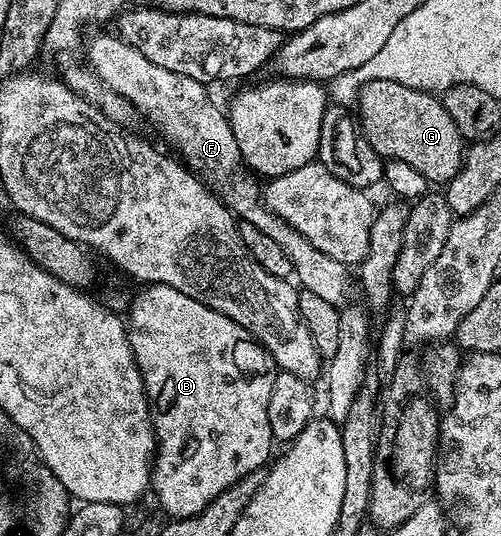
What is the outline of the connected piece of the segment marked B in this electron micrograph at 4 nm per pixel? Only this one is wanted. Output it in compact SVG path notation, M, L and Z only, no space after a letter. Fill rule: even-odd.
M147 284L139 289L142 290L138 294L135 292L130 302L126 334L130 340L132 355L136 359L138 370L142 372L146 398L150 404L150 418L154 424L156 452L152 466L152 493L158 496L163 511L170 513L166 515L171 518L191 517L204 511L204 507L208 507L208 503L212 503L212 499L216 499L216 495L228 491L228 487L232 487L237 481L244 479L244 475L259 472L271 460L270 448L275 448L276 442L272 435L272 427L268 427L268 398L272 396L276 366L270 352L248 331L244 331L244 327L240 327L240 323L228 319L228 315L220 315L220 311L212 311L212 307L184 295L184 291L176 291L176 287Z

